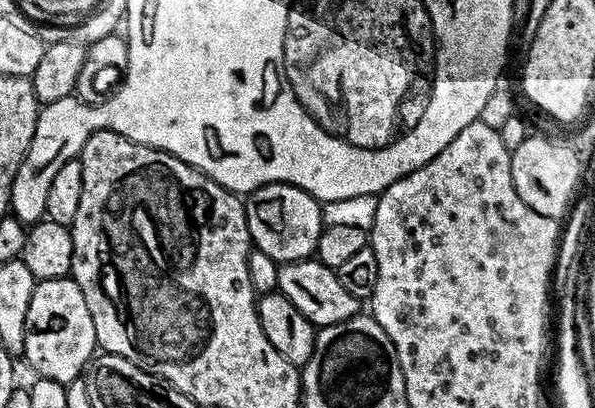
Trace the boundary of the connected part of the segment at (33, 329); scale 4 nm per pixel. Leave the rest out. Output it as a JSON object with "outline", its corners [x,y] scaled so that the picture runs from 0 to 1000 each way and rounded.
{"outline":[[[118,676],[64,691],[55,713],[55,733],[49,733],[49,762],[42,767],[37,882],[45,882],[61,904],[57,912],[64,922],[118,939],[134,931],[161,865],[156,772],[150,772],[136,703],[129,703]]]}

